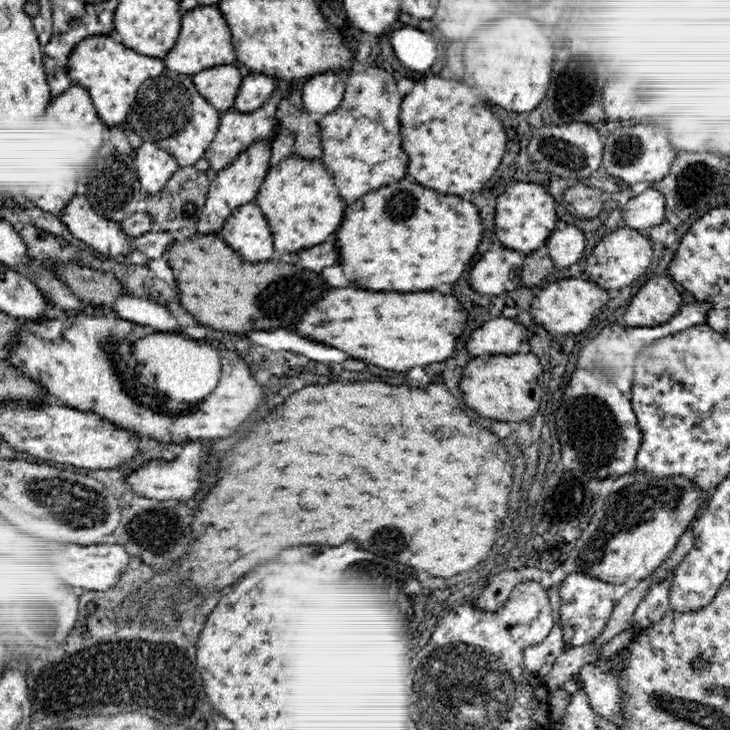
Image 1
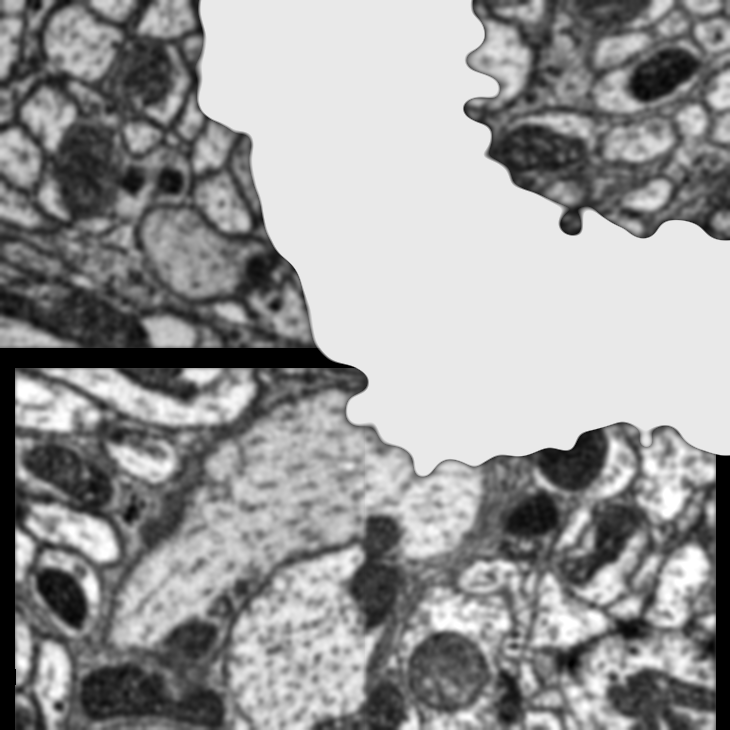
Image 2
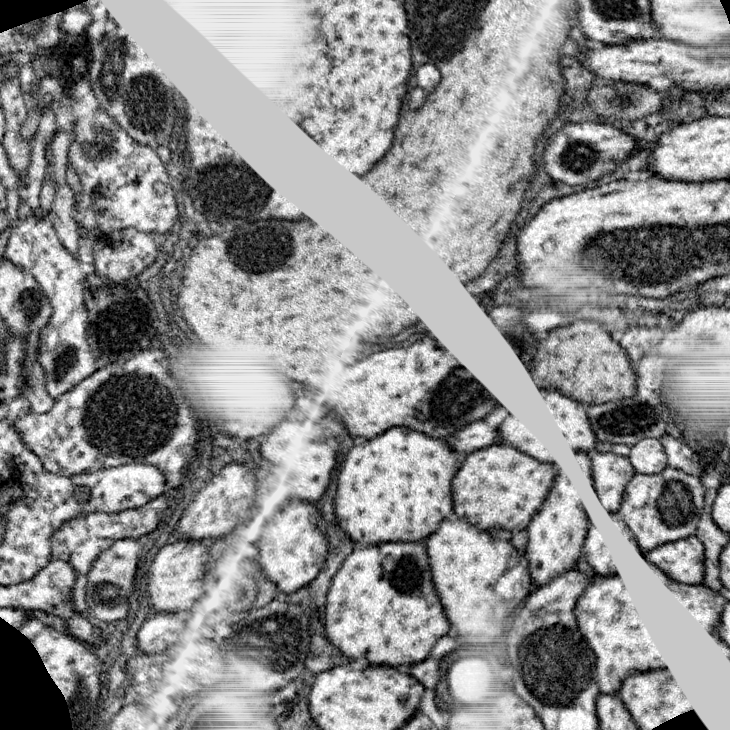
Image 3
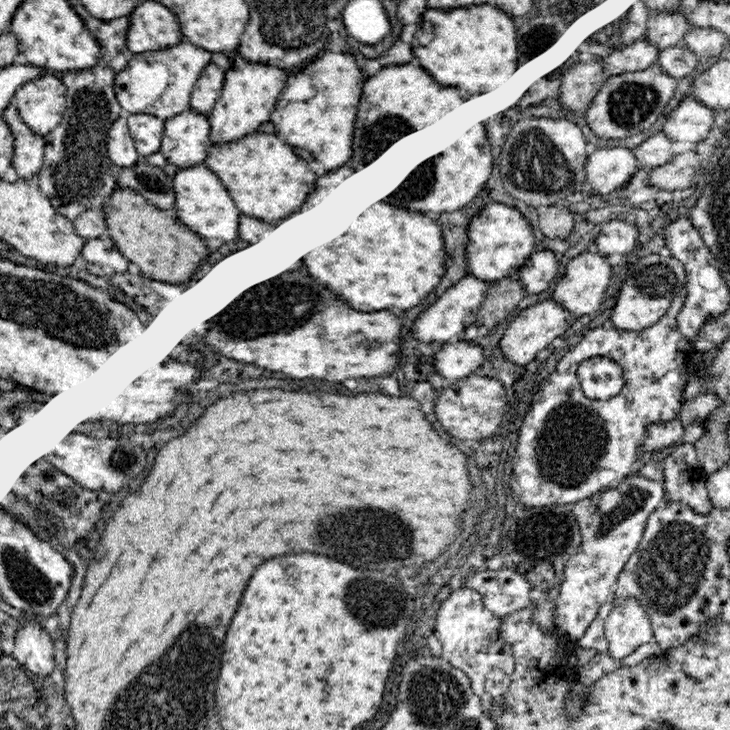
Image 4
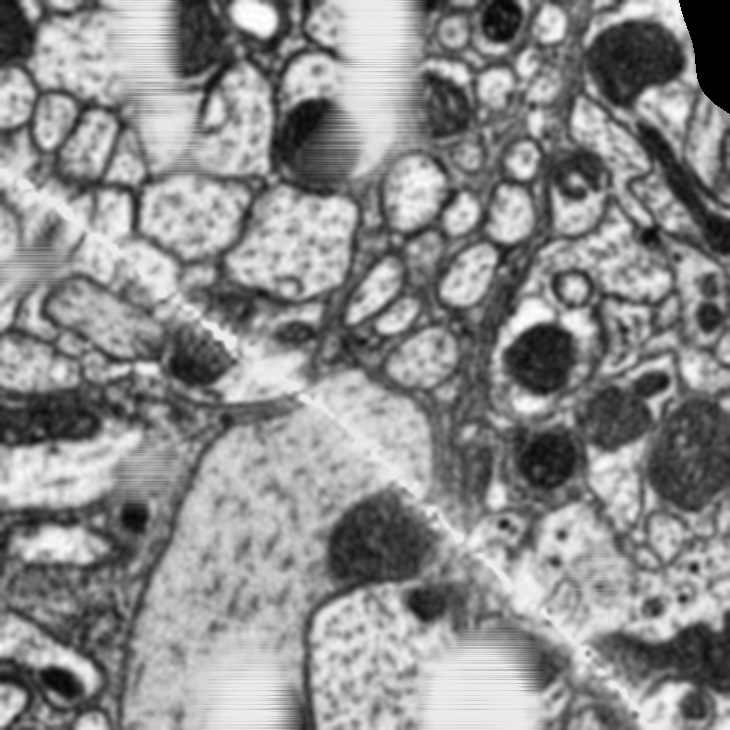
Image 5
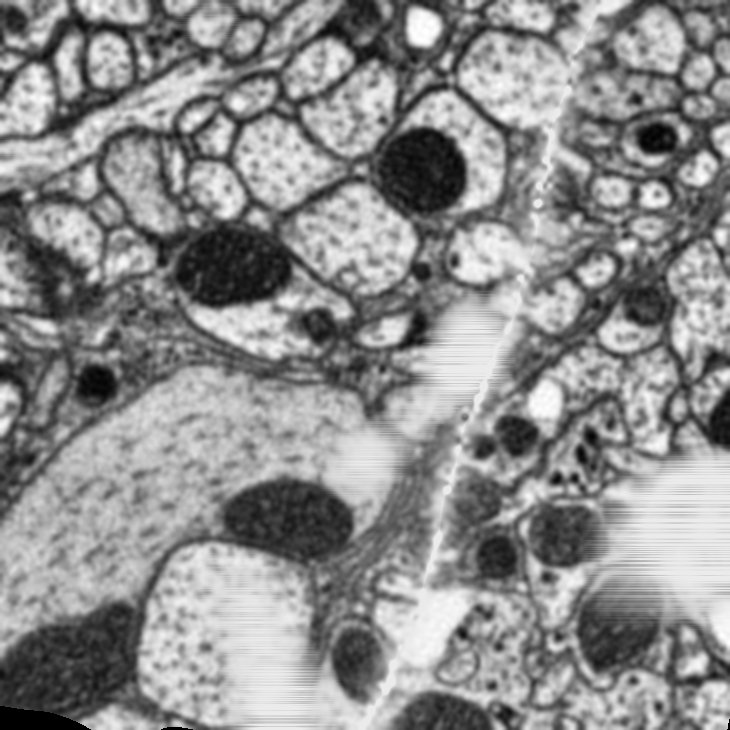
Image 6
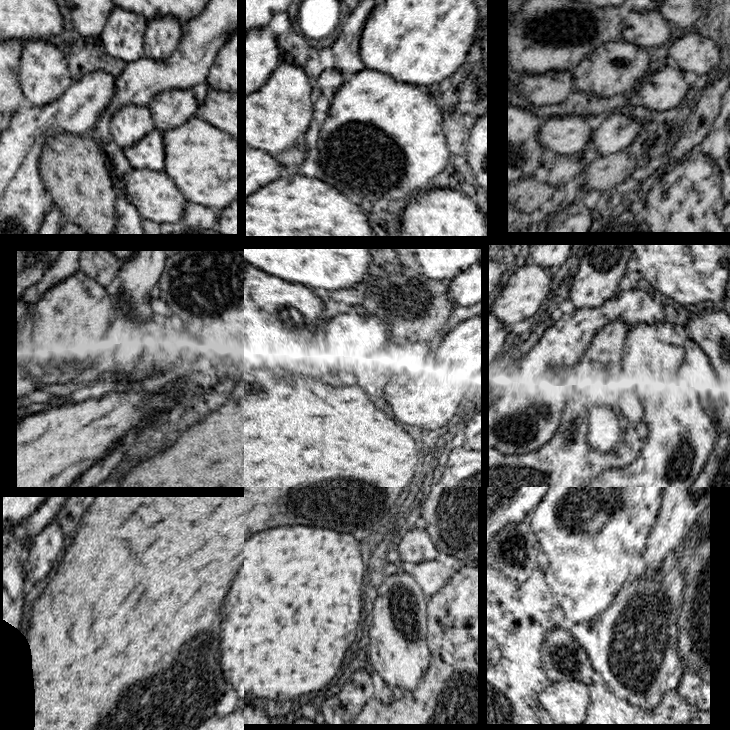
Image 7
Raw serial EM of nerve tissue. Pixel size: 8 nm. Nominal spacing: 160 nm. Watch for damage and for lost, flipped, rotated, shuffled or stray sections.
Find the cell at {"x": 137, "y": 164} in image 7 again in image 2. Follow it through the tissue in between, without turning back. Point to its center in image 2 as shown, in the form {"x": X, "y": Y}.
{"x": 191, "y": 123}

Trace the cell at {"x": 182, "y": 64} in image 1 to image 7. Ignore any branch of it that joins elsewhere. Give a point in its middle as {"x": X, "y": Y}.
{"x": 123, "y": 38}

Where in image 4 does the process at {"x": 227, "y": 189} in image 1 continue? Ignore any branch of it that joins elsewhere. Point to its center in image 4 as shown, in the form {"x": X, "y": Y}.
{"x": 251, "y": 88}

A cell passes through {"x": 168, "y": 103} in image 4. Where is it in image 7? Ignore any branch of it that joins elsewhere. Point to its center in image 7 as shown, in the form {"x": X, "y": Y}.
{"x": 161, "y": 38}

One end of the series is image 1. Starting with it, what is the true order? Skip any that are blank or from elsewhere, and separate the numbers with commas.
1, 2, 3, 4, 5, 6, 7

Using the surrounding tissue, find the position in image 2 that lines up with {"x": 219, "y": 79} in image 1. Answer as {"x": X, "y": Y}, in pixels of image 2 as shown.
{"x": 191, "y": 47}

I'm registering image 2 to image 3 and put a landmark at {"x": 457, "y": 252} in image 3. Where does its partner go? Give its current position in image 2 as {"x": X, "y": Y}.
{"x": 283, "y": 424}

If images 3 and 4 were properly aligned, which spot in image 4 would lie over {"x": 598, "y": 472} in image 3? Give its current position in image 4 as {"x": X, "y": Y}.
{"x": 201, "y": 148}

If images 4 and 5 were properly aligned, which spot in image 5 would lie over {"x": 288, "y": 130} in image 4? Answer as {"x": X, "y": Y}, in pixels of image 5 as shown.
{"x": 221, "y": 160}

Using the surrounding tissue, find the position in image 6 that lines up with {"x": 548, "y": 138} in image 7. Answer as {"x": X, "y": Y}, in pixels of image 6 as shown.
{"x": 575, "y": 184}

